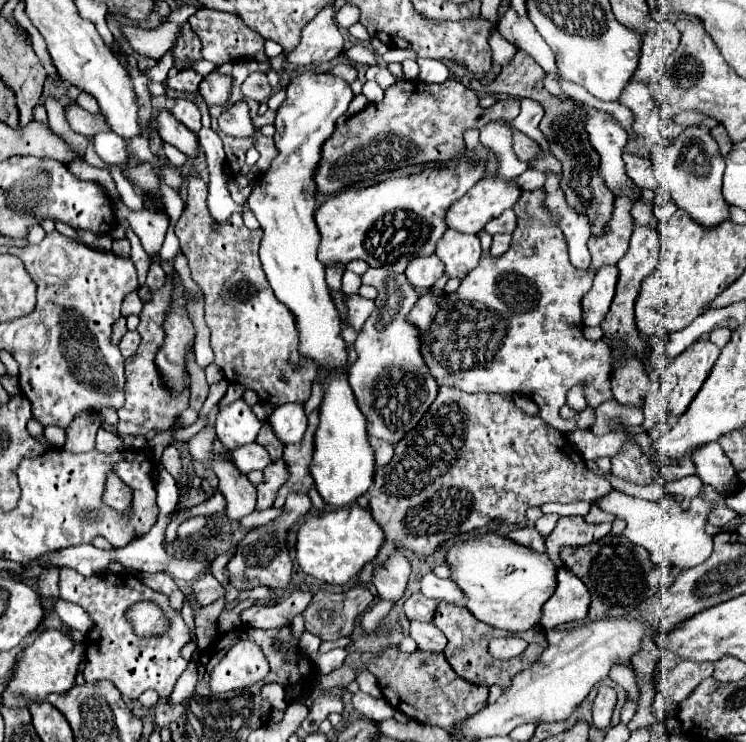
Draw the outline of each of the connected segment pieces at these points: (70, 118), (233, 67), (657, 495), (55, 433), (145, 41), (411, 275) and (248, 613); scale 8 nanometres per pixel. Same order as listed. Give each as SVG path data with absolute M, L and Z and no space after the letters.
M70 103L66 105L66 121L70 123L72 131L82 133L86 137L92 137L100 131L108 131L110 127L104 123L102 115L92 115L88 111L84 111L78 103Z
M232 61L232 63L224 63L224 65L220 65L216 71L218 73L224 73L224 75L230 75L232 77L232 85L234 85L234 89L240 93L240 83L244 83L244 79L250 75L250 73L256 73L256 71L260 71L260 73L268 73L272 67L270 67L270 63L258 63L258 61Z
M606 475L606 479L612 483L614 489L622 491L622 493L628 493L628 495L634 495L634 497L642 497L642 499L652 499L652 501L658 501L662 499L662 495L666 495L666 489L664 489L664 483L650 483L650 485L636 485L636 483L628 483L620 477L614 477L614 475Z
M44 427L44 437L50 443L54 443L54 445L64 447L64 431L62 429L58 429L58 427Z
M182 3L176 11L172 11L168 21L164 21L158 29L146 31L136 25L128 25L128 27L122 27L122 31L126 33L126 39L130 41L130 47L136 53L146 55L150 59L160 59L174 45L180 25L184 21L188 21L188 17L194 15L198 9L200 7L196 7L192 3Z
M436 255L414 259L406 267L406 277L410 285L422 287L422 289L430 289L436 283L436 279L442 277L442 273L444 273L444 263Z
M294 591L288 599L272 605L272 607L266 607L266 605L252 605L250 609L246 609L242 613L242 623L246 627L262 627L262 629L268 629L268 627L284 627L284 625L290 625L292 619L302 613L308 603L312 599L312 593L306 593L306 591Z

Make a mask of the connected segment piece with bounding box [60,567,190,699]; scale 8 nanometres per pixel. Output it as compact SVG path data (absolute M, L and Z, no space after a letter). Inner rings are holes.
M60 569L60 597L64 601L76 603L86 609L94 621L94 627L86 635L86 667L84 679L86 683L96 683L100 679L112 681L124 699L138 699L146 689L154 689L160 693L160 699L168 699L178 677L186 669L186 661L180 655L180 649L190 641L190 631L182 617L170 607L168 597L158 593L158 605L164 611L170 627L158 637L138 637L132 631L132 623L124 617L132 603L154 599L150 587L146 587L136 577L122 577L114 573L84 577L74 569Z

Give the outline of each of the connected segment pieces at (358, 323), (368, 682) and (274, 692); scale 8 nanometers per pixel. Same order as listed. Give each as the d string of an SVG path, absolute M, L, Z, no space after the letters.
M344 293L344 305L348 307L348 325L352 325L356 331L362 329L368 315L374 311L374 303L370 299L364 299L360 295L346 295Z
M368 671L358 673L356 683L360 685L360 691L364 691L364 693L376 697L376 699L382 697L382 693L380 693L380 689L378 689L378 683L376 683L376 677L372 677L372 673L368 673Z
M266 683L266 685L262 687L262 697L268 699L274 709L283 711L287 707L284 689L282 689L278 683Z

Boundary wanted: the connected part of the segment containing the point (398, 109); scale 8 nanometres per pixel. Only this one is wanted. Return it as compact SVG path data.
M446 79L444 83L396 81L384 91L380 103L370 103L364 111L338 125L332 137L324 143L320 149L320 167L316 169L316 191L320 195L332 195L386 171L396 171L408 165L452 161L466 151L464 131L482 129L490 121L508 123L514 141L512 149L518 161L528 163L538 157L540 147L512 125L518 113L520 103L516 99L496 101L492 107L482 109L474 91L456 79Z

